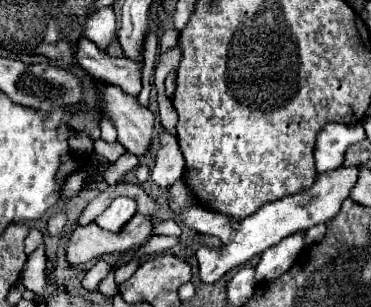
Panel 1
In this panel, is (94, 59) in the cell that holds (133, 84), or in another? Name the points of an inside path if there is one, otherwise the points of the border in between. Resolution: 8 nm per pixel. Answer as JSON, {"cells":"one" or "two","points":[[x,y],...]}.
{"cells":"one","points":[[112,72]]}

